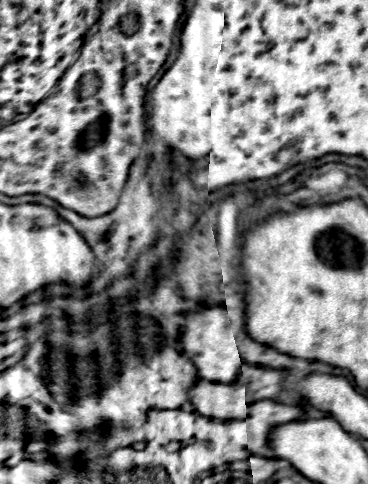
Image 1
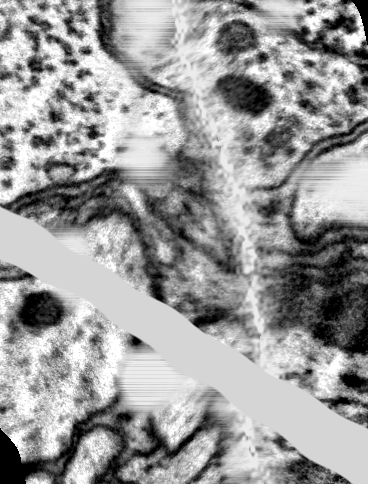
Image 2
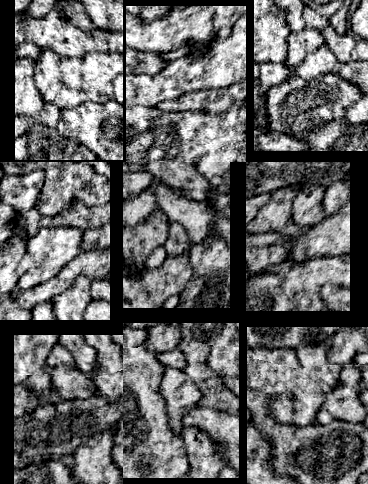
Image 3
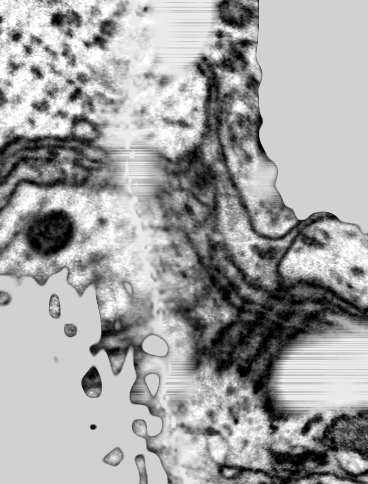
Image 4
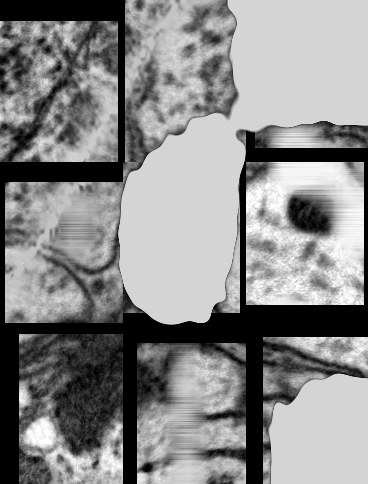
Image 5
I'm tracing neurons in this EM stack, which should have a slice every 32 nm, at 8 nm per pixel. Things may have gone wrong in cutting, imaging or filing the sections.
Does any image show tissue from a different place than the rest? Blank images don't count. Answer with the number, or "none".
3

